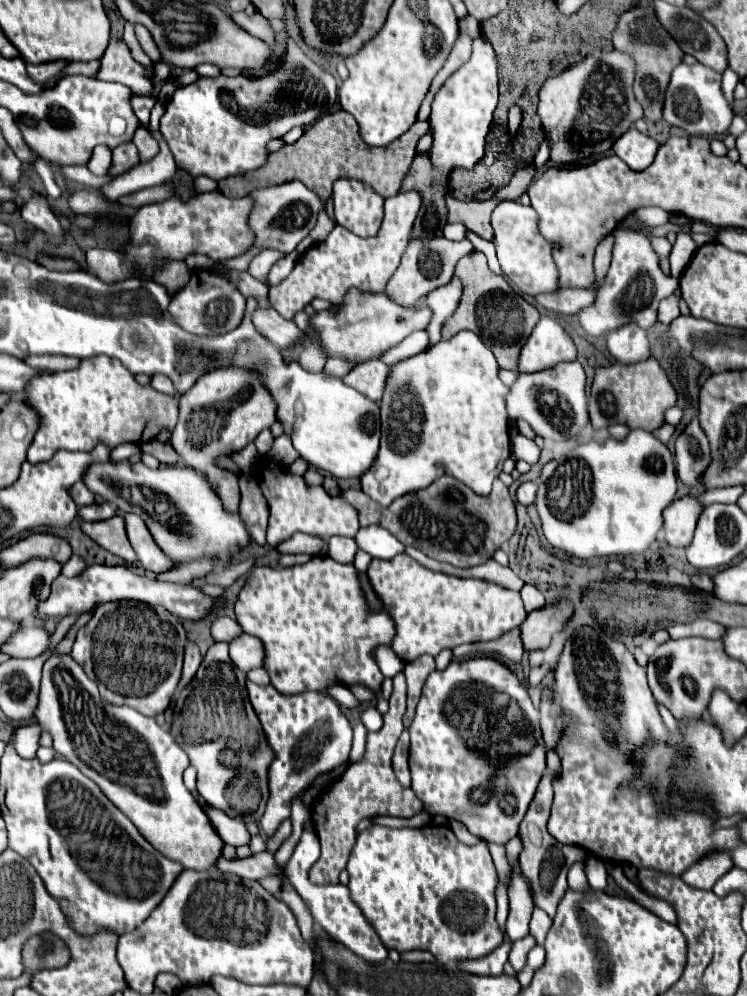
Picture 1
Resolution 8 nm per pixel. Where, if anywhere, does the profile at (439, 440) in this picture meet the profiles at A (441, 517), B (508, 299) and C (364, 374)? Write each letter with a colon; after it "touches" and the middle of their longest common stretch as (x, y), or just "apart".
A: touches (425, 486)
B: touches (481, 341)
C: touches (386, 385)

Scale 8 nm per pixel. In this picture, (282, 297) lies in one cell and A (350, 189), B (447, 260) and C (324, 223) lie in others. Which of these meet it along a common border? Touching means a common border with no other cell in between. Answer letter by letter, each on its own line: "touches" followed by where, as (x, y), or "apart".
A: touches (365, 236)
B: touches (397, 266)
C: touches (327, 236)

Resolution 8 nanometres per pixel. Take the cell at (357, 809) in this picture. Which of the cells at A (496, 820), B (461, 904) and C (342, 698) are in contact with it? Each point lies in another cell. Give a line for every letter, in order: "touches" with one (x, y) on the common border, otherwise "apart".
A: touches (418, 798)
B: touches (351, 851)
C: apart

